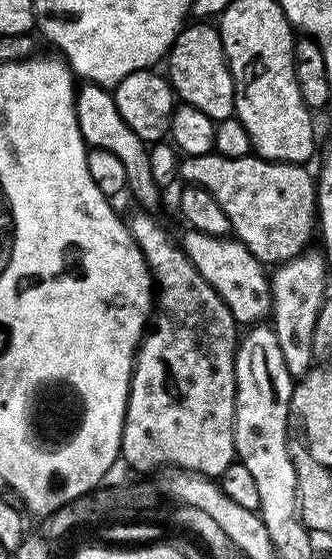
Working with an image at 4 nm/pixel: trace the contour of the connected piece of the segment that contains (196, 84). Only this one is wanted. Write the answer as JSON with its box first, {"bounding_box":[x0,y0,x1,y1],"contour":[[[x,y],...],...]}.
{"bounding_box":[168,25,234,123],"contour":[[[194,25],[198,26],[183,26],[170,48],[168,81],[181,101],[192,104],[192,108],[200,108],[200,112],[220,123],[234,114],[234,75],[230,72],[230,63],[226,61],[217,25]]]}

